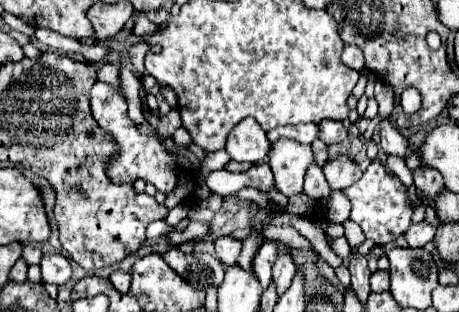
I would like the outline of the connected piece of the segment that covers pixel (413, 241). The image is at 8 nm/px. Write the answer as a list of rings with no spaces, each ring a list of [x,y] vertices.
[[[420,222],[420,224],[412,224],[404,236],[406,236],[410,248],[422,248],[424,244],[428,244],[434,238],[434,234],[436,234],[434,226],[430,226],[428,222]]]

